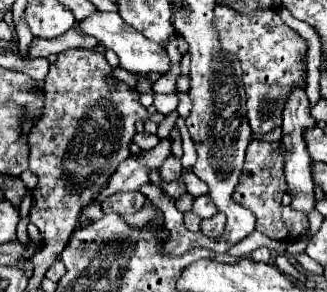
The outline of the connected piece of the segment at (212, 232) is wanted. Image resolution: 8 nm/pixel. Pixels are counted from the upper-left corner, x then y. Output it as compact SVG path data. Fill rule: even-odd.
M218 211L214 217L208 217L208 219L202 219L200 223L200 231L212 239L220 237L222 231L224 231L224 213Z

